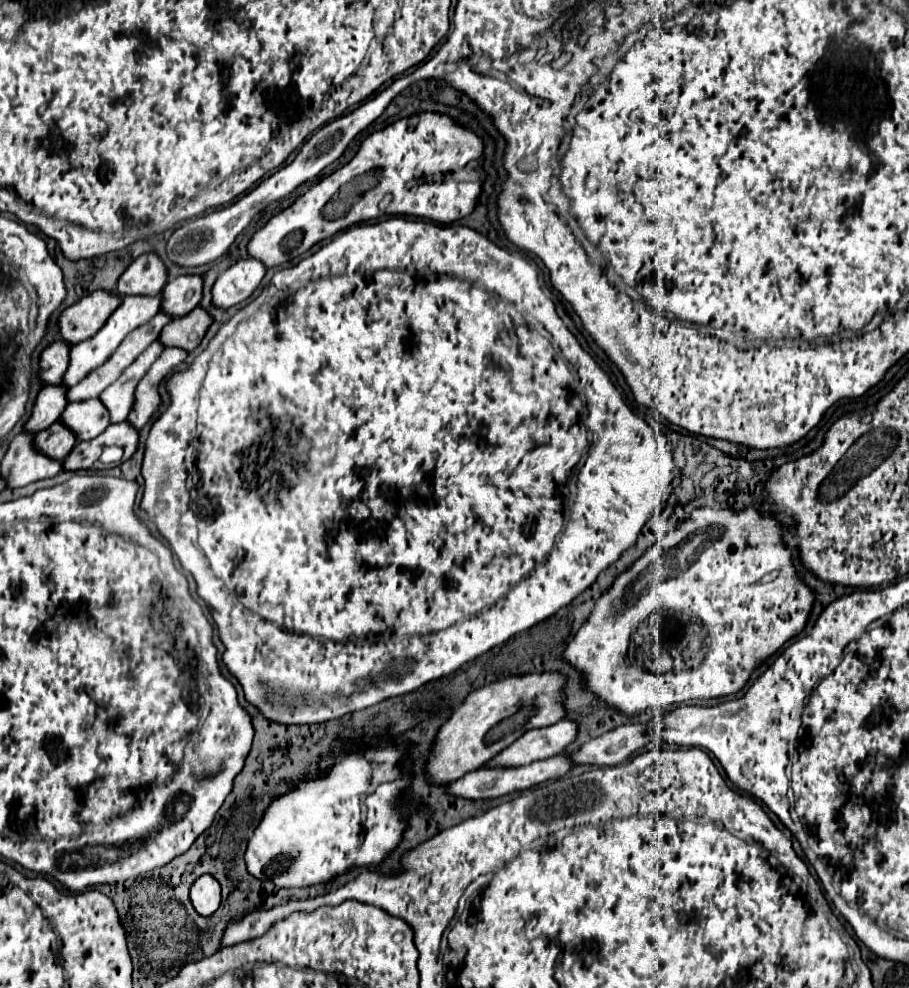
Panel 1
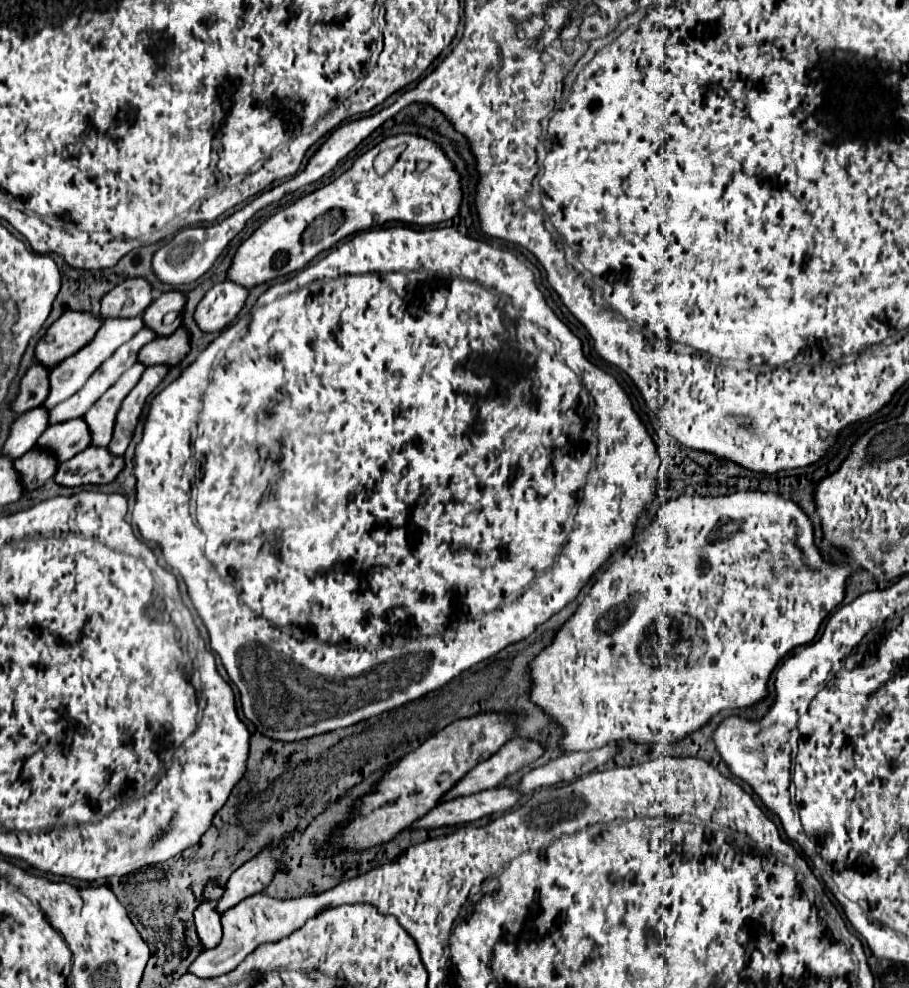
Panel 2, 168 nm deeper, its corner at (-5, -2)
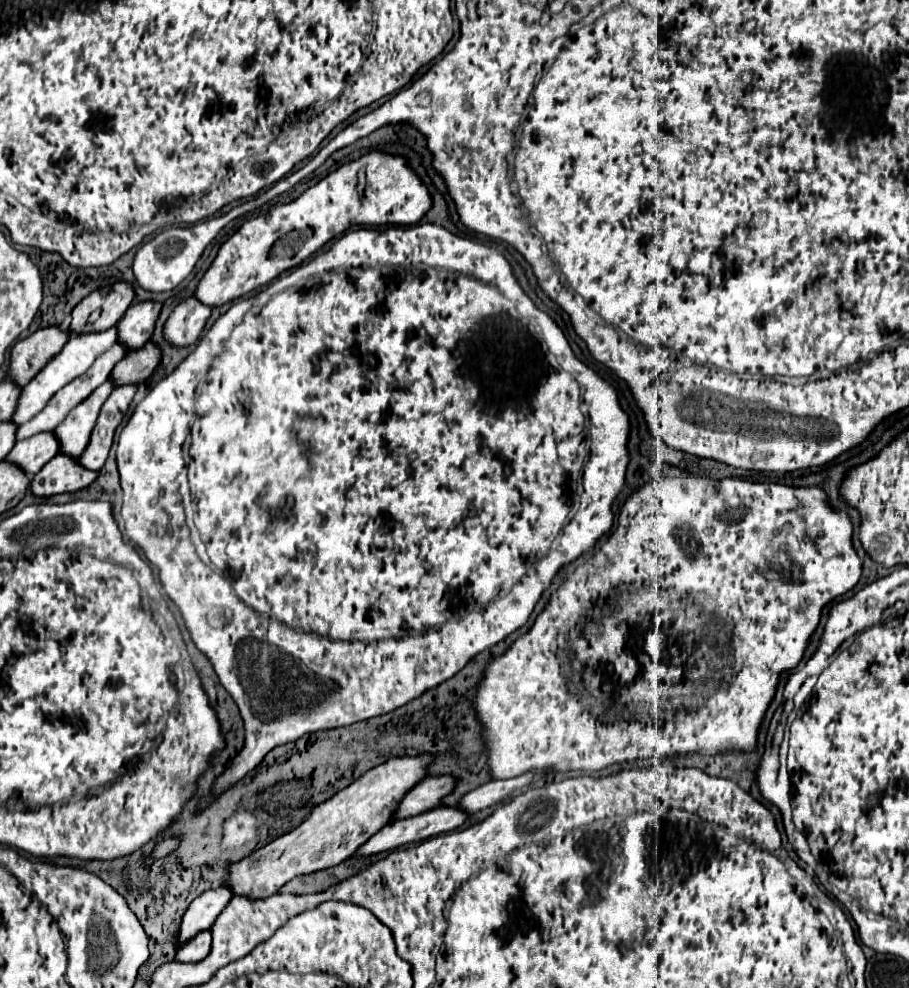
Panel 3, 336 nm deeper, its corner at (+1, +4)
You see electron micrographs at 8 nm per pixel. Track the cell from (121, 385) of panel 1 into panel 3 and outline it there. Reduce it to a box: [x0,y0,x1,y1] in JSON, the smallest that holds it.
[55,378,115,456]

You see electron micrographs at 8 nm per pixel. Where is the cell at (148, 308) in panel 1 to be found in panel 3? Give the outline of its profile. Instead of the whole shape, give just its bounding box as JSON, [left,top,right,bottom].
[11,326,117,424]

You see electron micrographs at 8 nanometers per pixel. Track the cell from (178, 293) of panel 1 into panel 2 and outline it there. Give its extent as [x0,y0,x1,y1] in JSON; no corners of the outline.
[143,290,185,336]

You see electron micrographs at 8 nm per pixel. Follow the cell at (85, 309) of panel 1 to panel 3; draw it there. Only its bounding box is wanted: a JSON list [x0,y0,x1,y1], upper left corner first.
[9,326,71,386]

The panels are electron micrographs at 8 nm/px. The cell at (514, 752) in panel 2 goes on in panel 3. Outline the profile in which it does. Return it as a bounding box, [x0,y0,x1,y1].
[395,774,457,818]

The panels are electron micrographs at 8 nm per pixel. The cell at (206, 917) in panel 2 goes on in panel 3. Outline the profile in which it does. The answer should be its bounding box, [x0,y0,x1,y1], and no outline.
[175,930,211,962]

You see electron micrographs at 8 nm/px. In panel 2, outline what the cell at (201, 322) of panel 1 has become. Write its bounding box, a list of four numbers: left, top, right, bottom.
[137,328,189,366]

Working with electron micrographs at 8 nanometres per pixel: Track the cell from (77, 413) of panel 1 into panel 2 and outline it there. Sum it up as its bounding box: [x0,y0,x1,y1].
[35,418,91,462]

